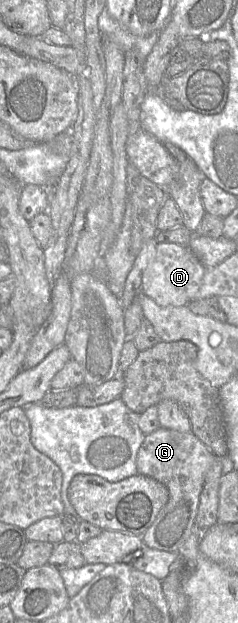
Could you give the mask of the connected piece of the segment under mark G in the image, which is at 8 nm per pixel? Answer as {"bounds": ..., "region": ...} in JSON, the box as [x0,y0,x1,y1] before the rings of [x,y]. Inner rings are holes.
{"bounds":[137,427,217,552],"region":[[[159,427],[145,436],[137,454],[138,474],[151,477],[165,485],[169,500],[155,521],[142,536],[146,546],[167,552],[177,552],[196,530],[196,516],[205,476],[217,457],[192,433]]]}

